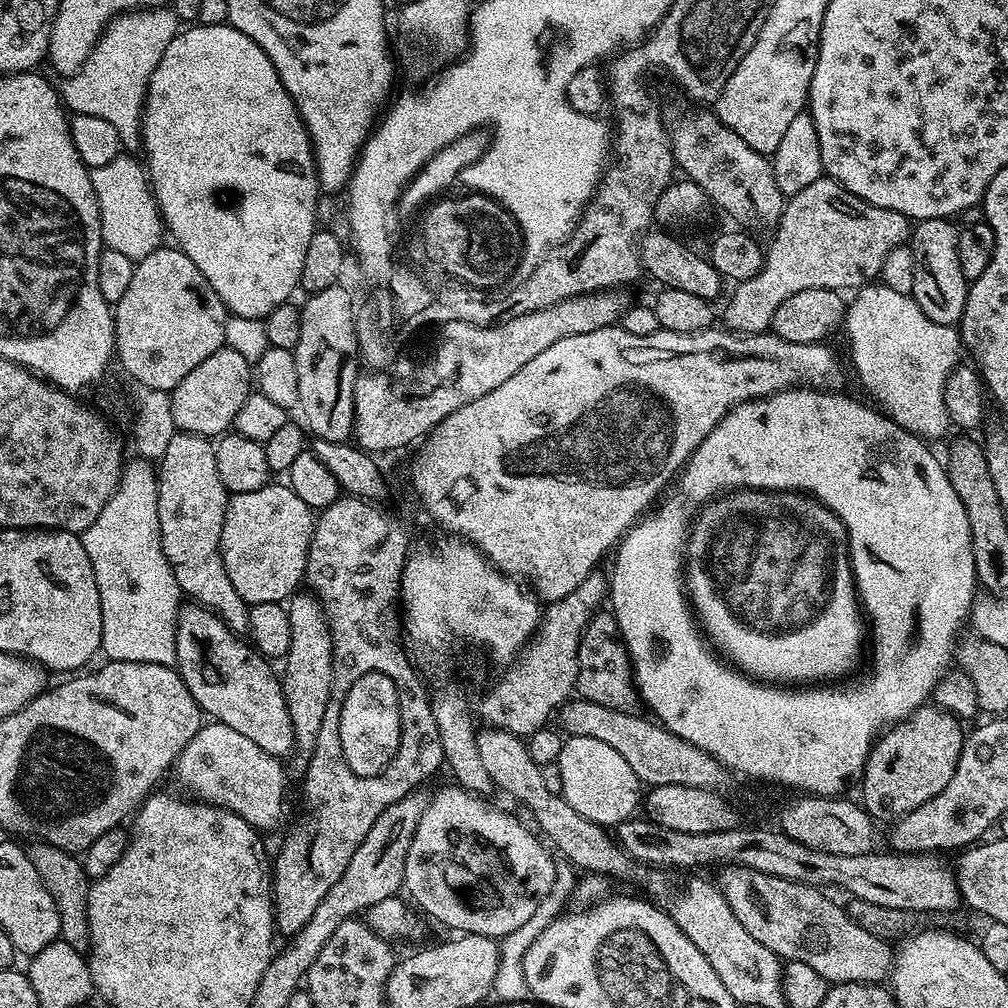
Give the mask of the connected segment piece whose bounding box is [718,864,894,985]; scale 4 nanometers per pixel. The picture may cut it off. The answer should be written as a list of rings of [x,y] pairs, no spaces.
[[[729,864],[719,869],[720,893],[726,898],[730,910],[734,910],[734,918],[746,926],[750,938],[762,942],[766,950],[779,956],[781,961],[806,962],[813,970],[818,970],[829,985],[834,984],[880,984],[892,971],[894,948],[889,941],[875,937],[856,921],[847,916],[840,904],[836,905],[828,896],[823,896],[819,887],[811,884],[799,884],[786,878],[778,878],[770,874],[762,874],[758,870],[744,868],[741,864]]]

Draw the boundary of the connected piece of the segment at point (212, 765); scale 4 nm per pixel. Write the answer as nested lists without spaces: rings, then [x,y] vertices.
[[[215,722],[205,723],[186,742],[174,765],[180,784],[197,801],[225,808],[257,830],[276,828],[288,812],[288,780],[277,757],[266,754],[262,746],[250,742],[238,730]]]

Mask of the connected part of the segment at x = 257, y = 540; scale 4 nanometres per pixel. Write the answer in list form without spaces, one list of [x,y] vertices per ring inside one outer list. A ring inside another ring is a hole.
[[[269,482],[258,490],[229,495],[226,518],[222,522],[220,553],[226,574],[230,574],[230,582],[234,582],[234,590],[238,590],[238,594],[249,606],[262,602],[278,604],[287,601],[299,589],[296,587],[304,580],[313,523],[313,509],[308,508],[306,502],[302,502],[302,498],[298,498],[298,494],[294,494],[287,483]]]

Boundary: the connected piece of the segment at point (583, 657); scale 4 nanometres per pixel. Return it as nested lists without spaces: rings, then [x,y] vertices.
[[[611,611],[595,612],[582,634],[578,646],[578,678],[575,691],[583,699],[598,702],[598,706],[606,706],[610,710],[636,712],[641,707],[636,678],[632,675],[632,660],[623,640],[620,639],[618,622]]]

